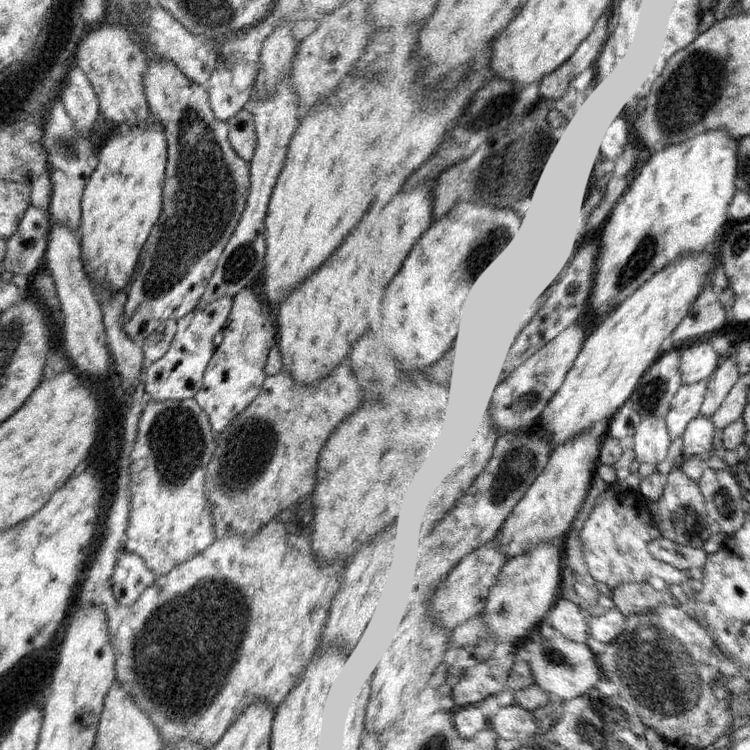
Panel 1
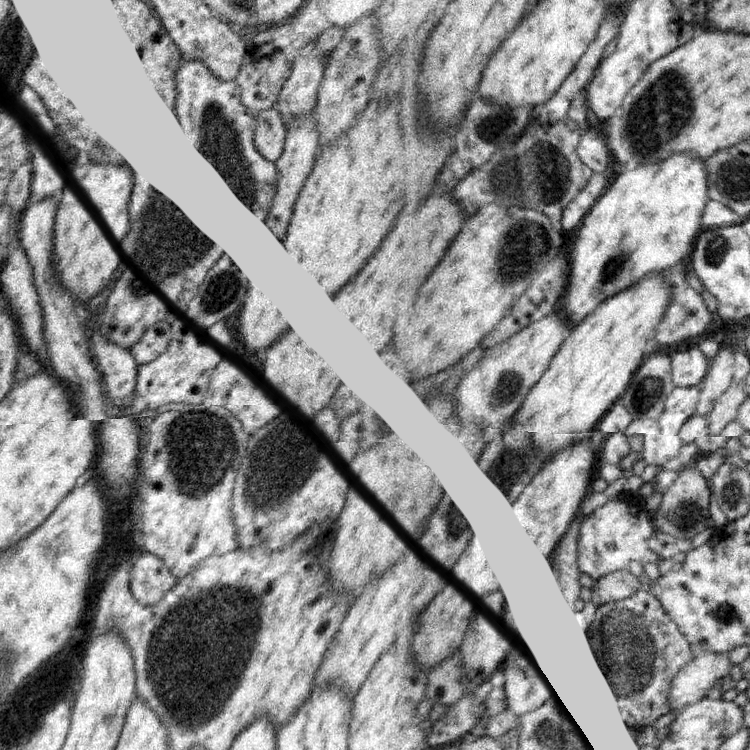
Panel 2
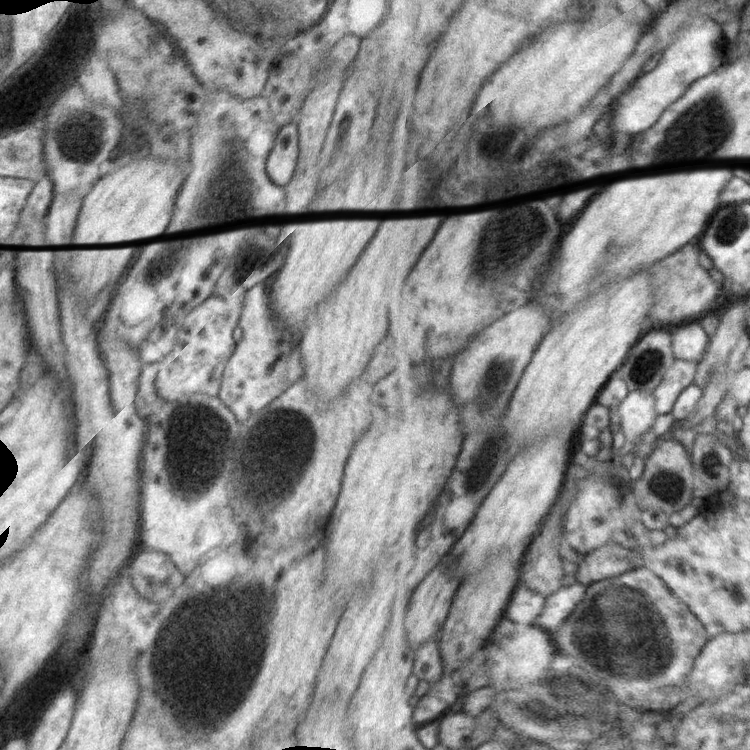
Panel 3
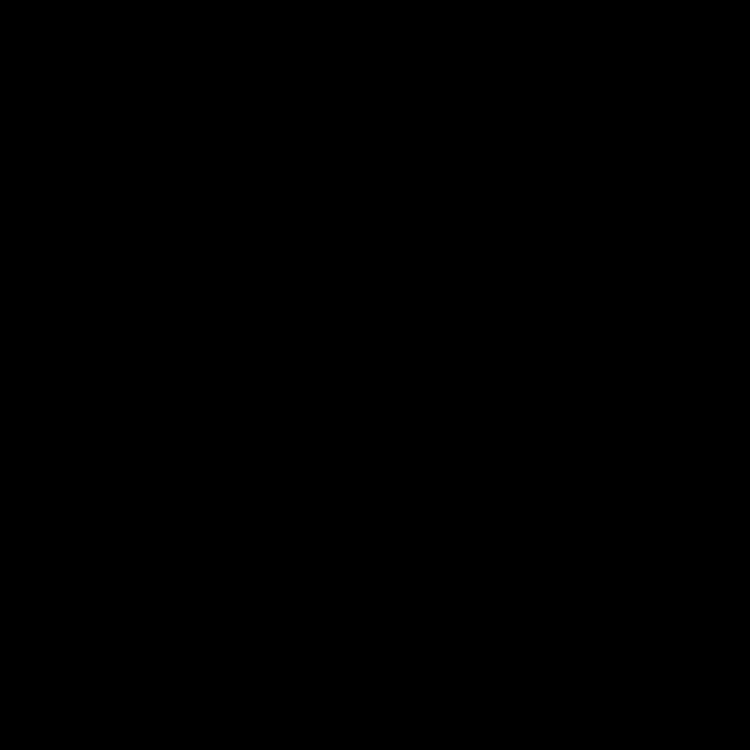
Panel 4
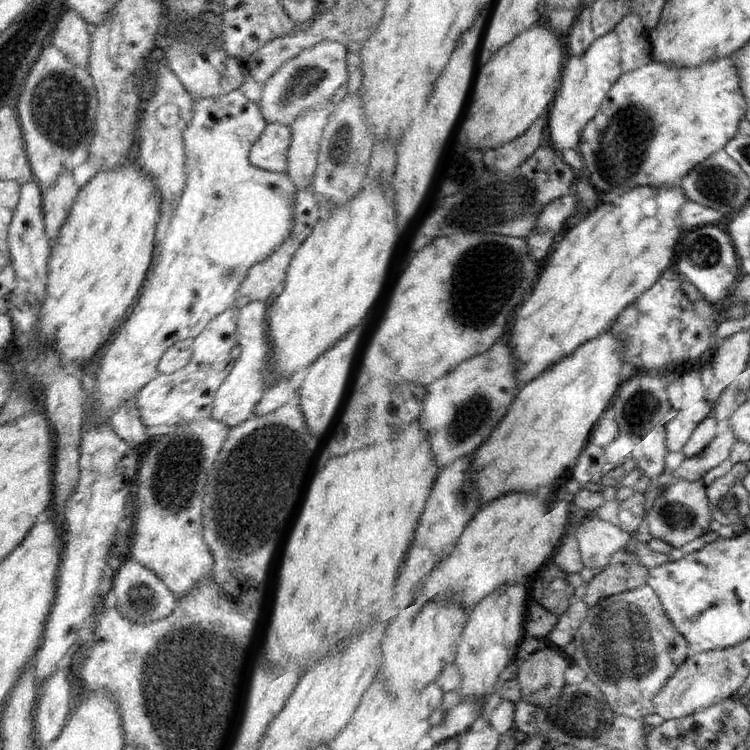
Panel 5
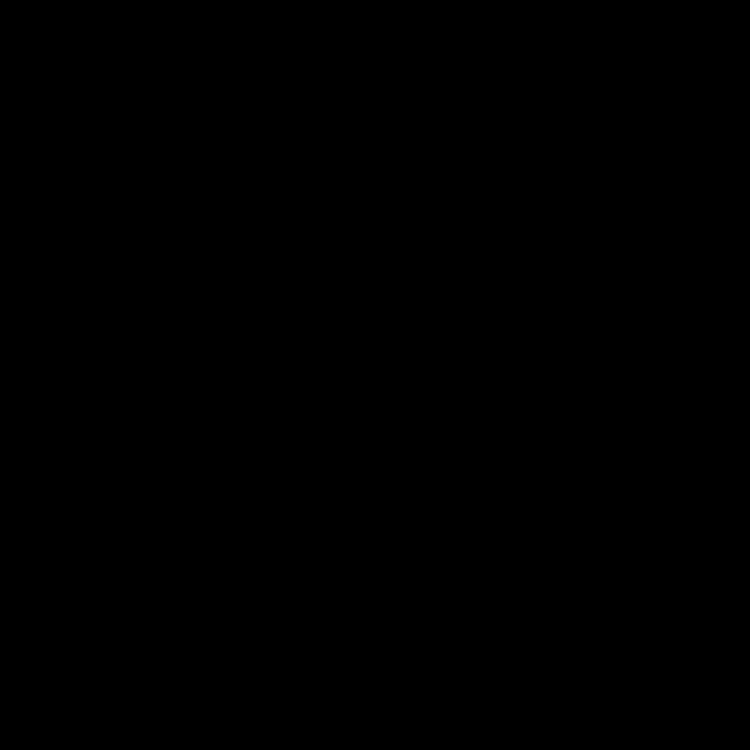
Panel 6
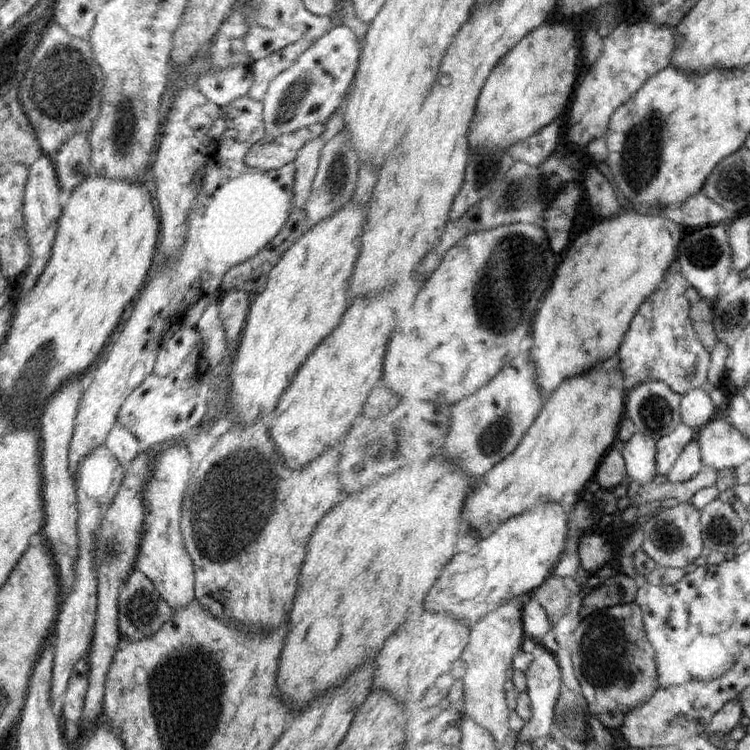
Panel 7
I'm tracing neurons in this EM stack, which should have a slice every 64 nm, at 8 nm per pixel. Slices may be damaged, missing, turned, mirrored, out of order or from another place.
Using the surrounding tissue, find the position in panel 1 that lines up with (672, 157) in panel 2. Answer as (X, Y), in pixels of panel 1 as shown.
(699, 145)

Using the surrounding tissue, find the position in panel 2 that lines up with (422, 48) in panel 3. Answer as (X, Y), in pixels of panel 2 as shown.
(423, 31)

